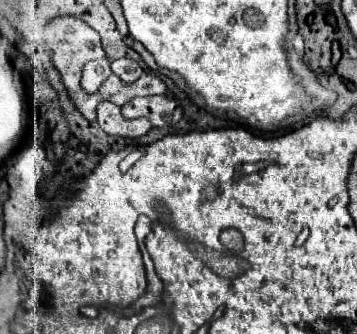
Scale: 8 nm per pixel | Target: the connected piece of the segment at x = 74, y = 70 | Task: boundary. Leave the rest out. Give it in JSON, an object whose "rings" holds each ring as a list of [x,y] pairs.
{"rings":[[[57,17],[45,29],[45,39],[53,51],[53,65],[63,77],[63,83],[81,77],[81,67],[93,59],[105,57],[97,31],[91,31],[77,17]]]}

